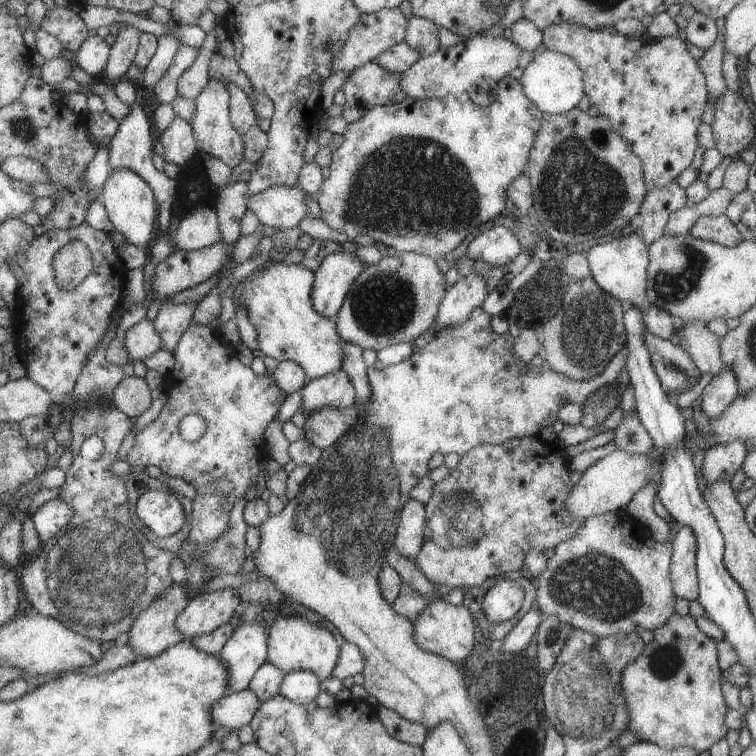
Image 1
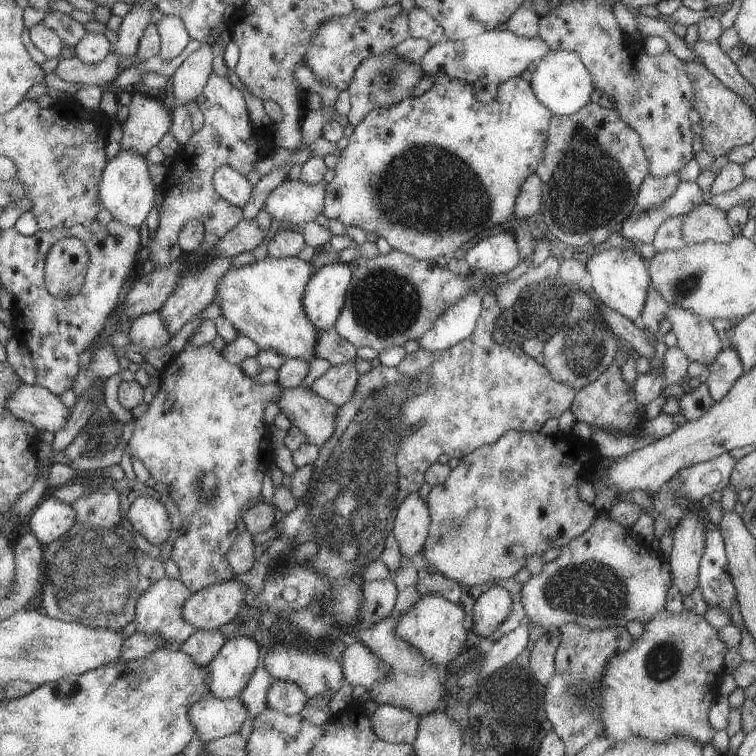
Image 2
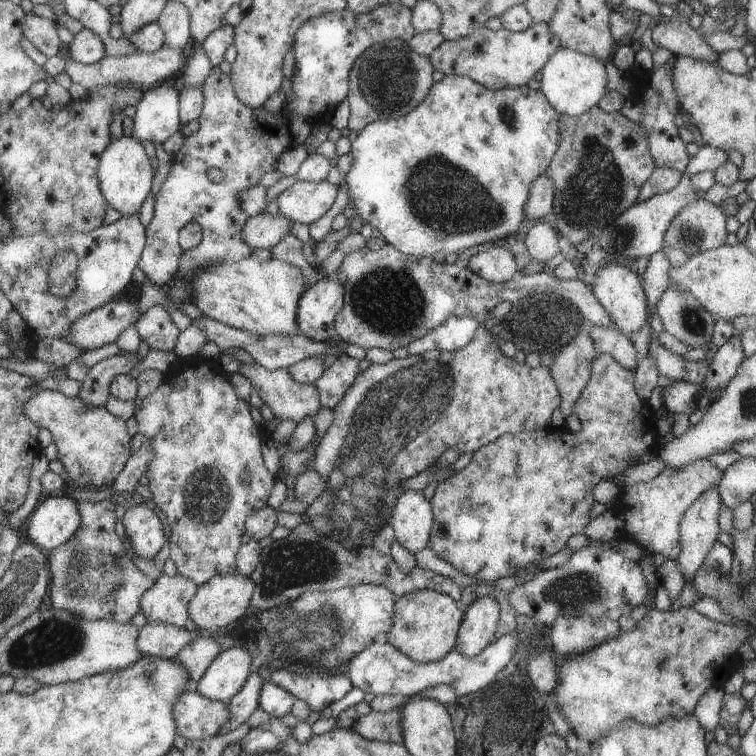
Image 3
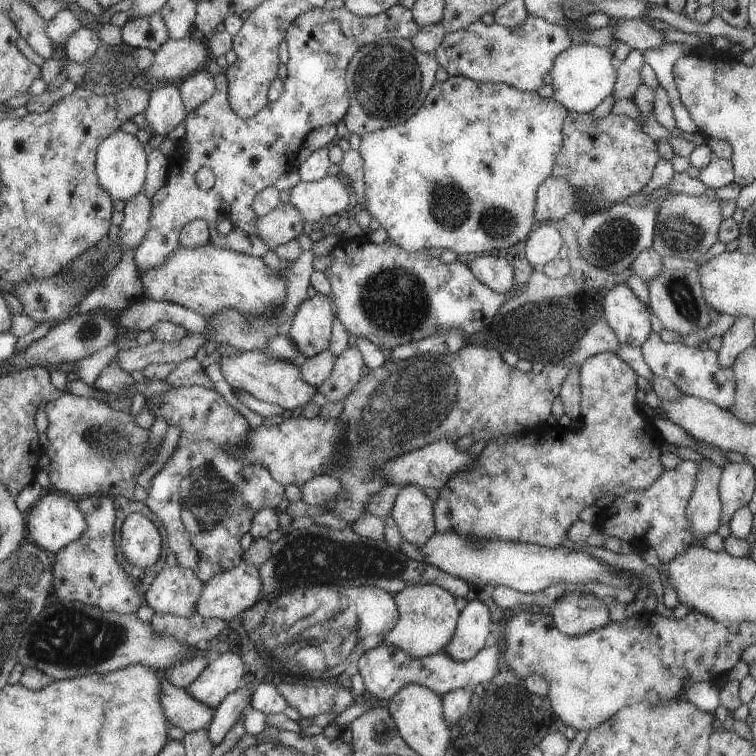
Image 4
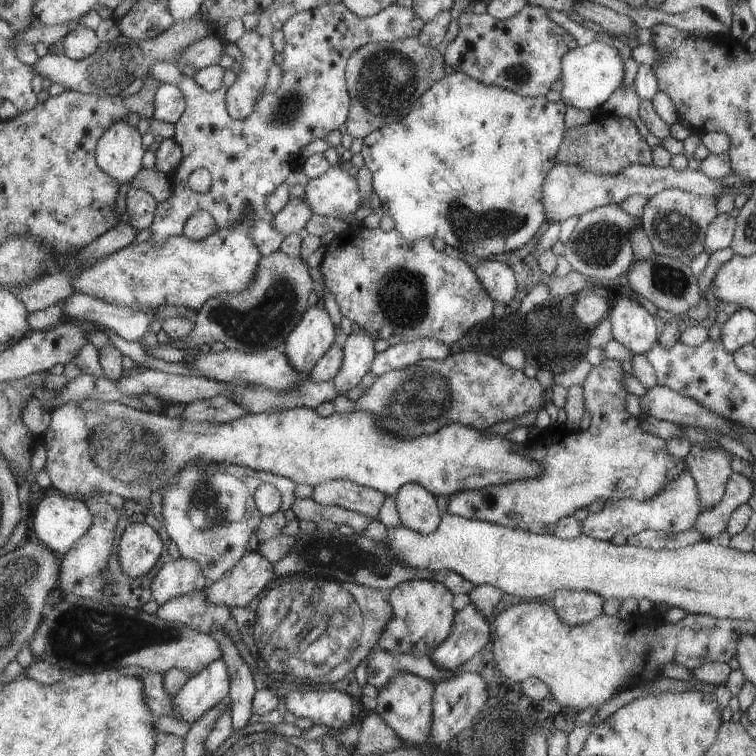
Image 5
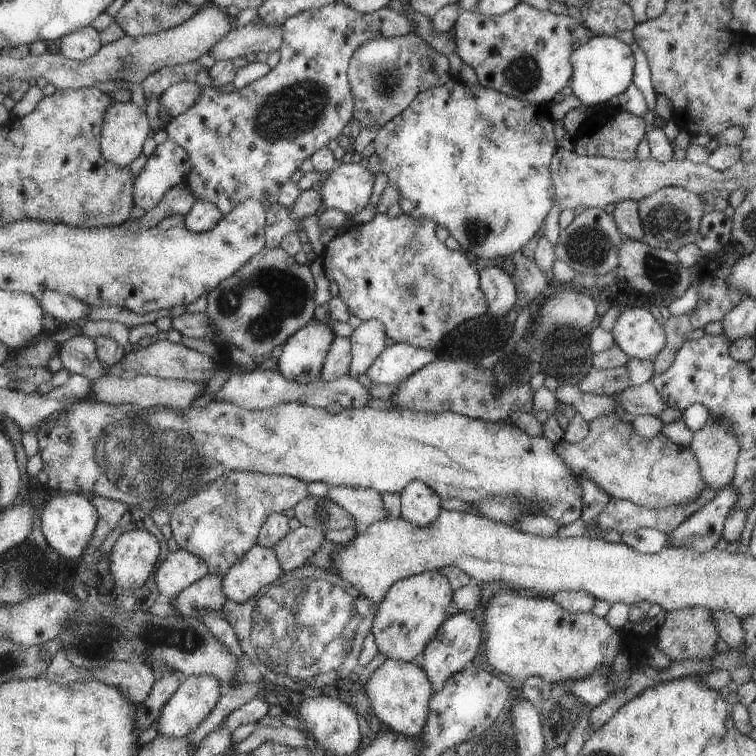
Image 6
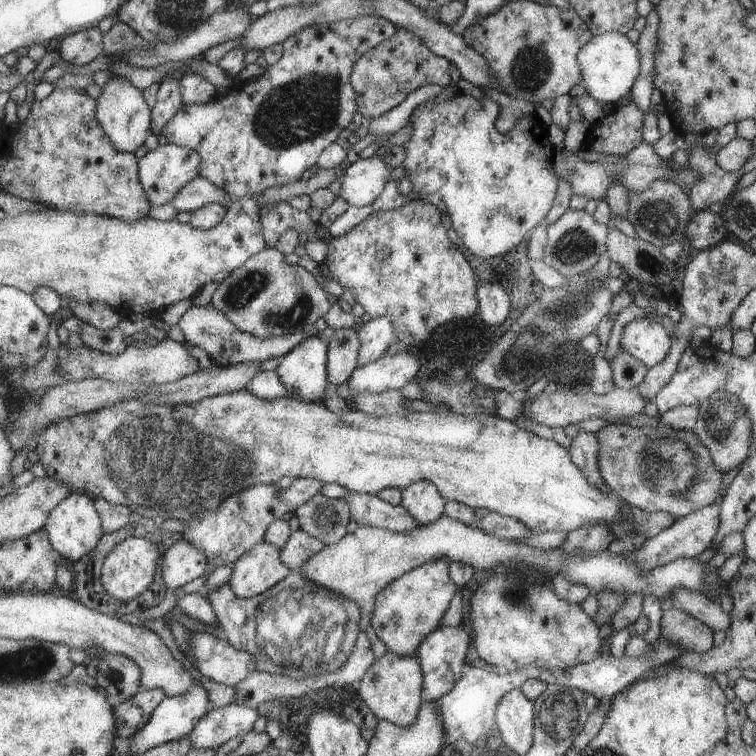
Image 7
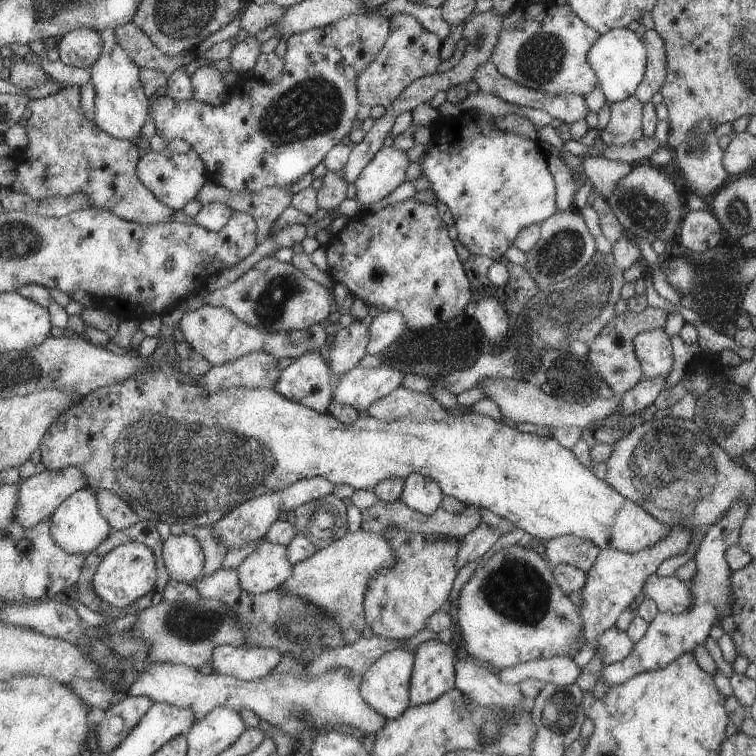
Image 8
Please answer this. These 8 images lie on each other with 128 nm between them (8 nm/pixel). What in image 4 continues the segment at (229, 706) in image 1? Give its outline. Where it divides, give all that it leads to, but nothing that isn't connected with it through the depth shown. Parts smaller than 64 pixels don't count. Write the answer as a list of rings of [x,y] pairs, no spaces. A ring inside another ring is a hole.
[[[162,680],[161,703],[166,721],[184,733],[206,728],[214,718],[214,708],[191,698],[185,689]]]

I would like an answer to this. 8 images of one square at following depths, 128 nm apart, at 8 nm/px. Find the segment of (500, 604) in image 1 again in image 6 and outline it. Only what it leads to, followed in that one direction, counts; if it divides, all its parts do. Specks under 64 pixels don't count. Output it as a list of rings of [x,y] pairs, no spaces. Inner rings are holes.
[[[458,612],[446,618],[438,628],[435,638],[427,642],[422,652],[421,666],[426,671],[427,678],[433,683],[434,689],[441,689],[451,676],[463,669],[463,666],[477,654],[479,644],[481,644],[481,624],[473,620],[473,616],[465,616],[464,612]]]

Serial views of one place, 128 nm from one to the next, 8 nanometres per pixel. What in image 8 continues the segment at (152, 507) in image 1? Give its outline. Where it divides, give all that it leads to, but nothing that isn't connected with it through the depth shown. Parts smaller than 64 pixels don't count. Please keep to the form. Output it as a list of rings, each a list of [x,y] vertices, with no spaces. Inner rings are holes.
[[[120,542],[110,550],[97,565],[93,573],[93,588],[95,594],[107,602],[109,606],[123,608],[150,592],[153,583],[157,580],[157,564],[154,562],[154,553],[148,546],[136,542]]]

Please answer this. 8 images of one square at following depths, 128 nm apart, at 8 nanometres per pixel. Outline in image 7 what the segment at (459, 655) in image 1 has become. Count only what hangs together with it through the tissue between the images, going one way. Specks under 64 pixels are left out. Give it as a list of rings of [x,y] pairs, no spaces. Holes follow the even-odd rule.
[[[439,558],[417,566],[395,578],[377,594],[371,612],[371,628],[383,642],[387,652],[402,656],[414,654],[430,632],[439,627],[443,614],[450,608],[449,600],[454,594],[455,584],[450,578],[447,560]]]

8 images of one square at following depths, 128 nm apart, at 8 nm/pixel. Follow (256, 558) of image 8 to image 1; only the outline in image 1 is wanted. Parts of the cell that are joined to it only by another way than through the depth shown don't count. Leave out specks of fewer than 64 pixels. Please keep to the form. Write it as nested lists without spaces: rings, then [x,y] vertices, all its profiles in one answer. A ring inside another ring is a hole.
[[[233,588],[198,593],[178,614],[177,628],[188,640],[210,633],[223,623],[233,621],[239,601],[238,593]]]

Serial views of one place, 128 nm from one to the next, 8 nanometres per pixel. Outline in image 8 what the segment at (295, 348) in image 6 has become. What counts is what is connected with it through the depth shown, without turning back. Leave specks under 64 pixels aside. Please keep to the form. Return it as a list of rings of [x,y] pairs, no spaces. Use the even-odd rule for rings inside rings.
[[[306,352],[279,372],[272,388],[289,402],[321,412],[327,410],[331,400],[329,368],[319,352]]]

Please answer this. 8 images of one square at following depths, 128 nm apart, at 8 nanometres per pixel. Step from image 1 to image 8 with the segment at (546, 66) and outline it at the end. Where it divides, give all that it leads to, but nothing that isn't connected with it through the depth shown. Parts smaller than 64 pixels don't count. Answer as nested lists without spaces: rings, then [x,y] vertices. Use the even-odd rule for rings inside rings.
[[[628,27],[611,29],[603,33],[603,38],[595,42],[587,53],[587,59],[593,68],[595,75],[598,76],[598,87],[600,88],[605,101],[617,102],[634,94],[635,89],[645,74],[645,65],[647,60],[647,50],[643,42],[635,36],[635,32]]]

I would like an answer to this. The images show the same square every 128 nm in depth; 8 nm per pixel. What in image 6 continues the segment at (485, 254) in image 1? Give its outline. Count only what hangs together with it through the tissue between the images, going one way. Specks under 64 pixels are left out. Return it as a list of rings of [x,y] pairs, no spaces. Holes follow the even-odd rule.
[[[486,266],[483,270],[479,270],[479,286],[486,295],[489,307],[487,312],[491,312],[493,316],[507,314],[515,302],[517,292],[511,277],[505,270],[493,266]]]

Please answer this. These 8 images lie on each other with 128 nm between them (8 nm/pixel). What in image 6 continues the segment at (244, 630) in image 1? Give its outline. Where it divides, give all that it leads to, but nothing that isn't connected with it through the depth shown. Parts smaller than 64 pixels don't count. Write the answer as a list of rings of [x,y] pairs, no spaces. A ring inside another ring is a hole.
[[[189,675],[183,678],[179,688],[161,707],[159,718],[153,724],[157,735],[161,734],[161,736],[167,736],[167,738],[179,738],[193,732],[206,720],[207,714],[217,704],[223,689],[224,687],[215,676]]]

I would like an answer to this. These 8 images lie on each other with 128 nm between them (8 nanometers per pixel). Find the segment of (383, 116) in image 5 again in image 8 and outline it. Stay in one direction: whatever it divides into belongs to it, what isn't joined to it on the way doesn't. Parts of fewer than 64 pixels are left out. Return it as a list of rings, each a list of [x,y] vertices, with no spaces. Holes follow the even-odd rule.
[[[395,13],[388,18],[390,32],[386,42],[379,49],[375,58],[358,74],[356,84],[357,102],[372,107],[375,111],[389,106],[391,102],[401,96],[403,89],[418,78],[436,72],[439,66],[438,35],[429,31],[411,14]]]

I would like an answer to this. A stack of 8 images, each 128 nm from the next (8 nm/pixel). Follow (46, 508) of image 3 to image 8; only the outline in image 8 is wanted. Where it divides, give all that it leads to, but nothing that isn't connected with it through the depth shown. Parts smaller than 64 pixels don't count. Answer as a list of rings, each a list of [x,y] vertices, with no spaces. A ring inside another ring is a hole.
[[[89,486],[76,490],[67,497],[49,517],[49,534],[53,542],[67,554],[87,554],[102,544],[109,536],[111,528],[99,506],[97,493]]]

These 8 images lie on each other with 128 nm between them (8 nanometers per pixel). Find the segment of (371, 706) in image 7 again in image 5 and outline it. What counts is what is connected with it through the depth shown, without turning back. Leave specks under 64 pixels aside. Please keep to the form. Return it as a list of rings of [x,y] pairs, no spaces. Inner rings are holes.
[[[395,672],[385,688],[377,690],[376,704],[373,709],[385,724],[411,746],[425,746],[430,738],[433,725],[433,698],[435,683],[409,672]]]

